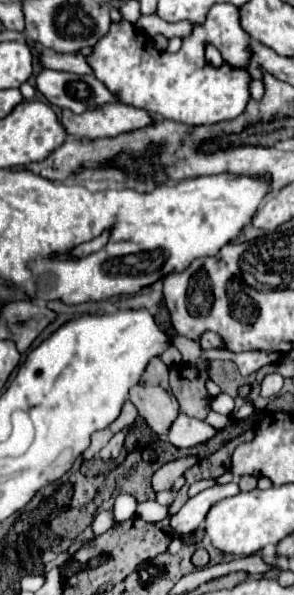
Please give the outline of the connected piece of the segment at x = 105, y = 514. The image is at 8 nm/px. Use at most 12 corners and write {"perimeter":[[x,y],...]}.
{"perimeter":[[100,511],[98,517],[92,521],[94,537],[112,529],[114,511]]}

